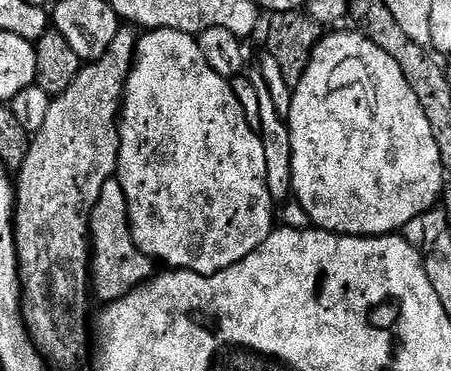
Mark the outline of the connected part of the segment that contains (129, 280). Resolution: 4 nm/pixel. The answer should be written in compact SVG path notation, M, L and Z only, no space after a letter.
M118 179L105 182L101 198L91 215L91 275L89 277L93 296L103 300L104 305L117 302L156 275L157 268L151 257L145 255L133 242L131 223L125 202L125 190Z

